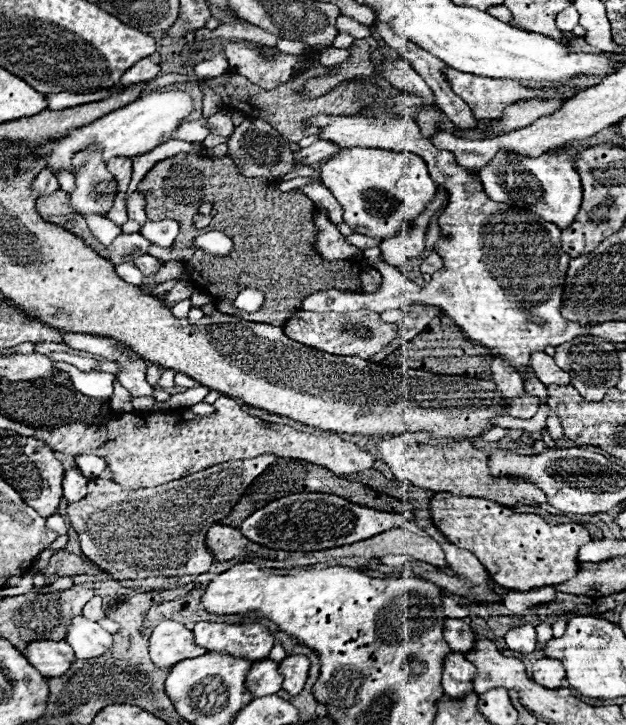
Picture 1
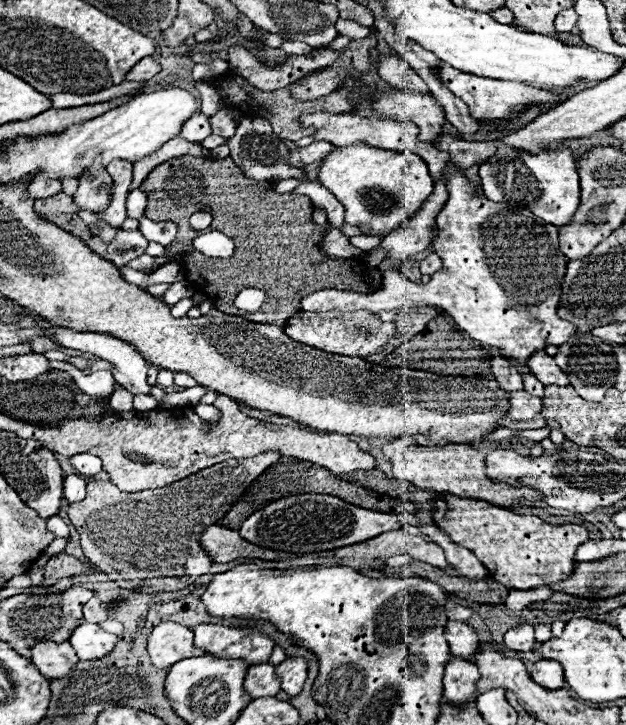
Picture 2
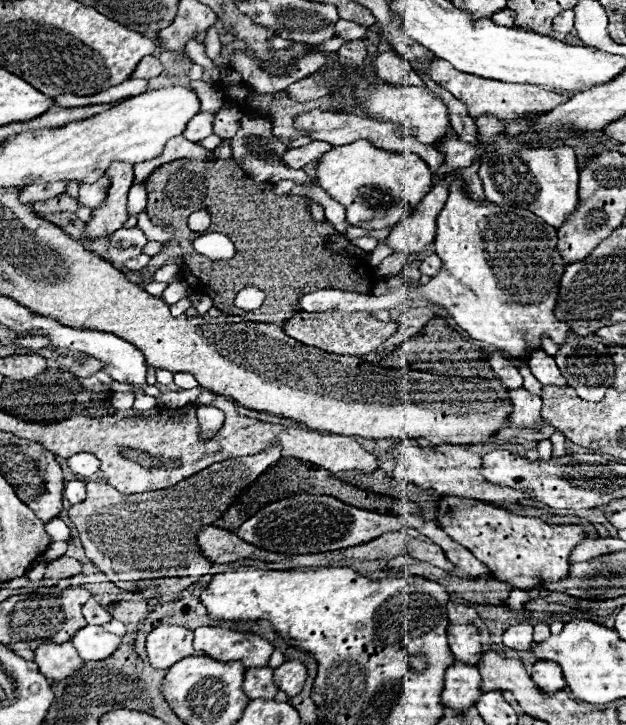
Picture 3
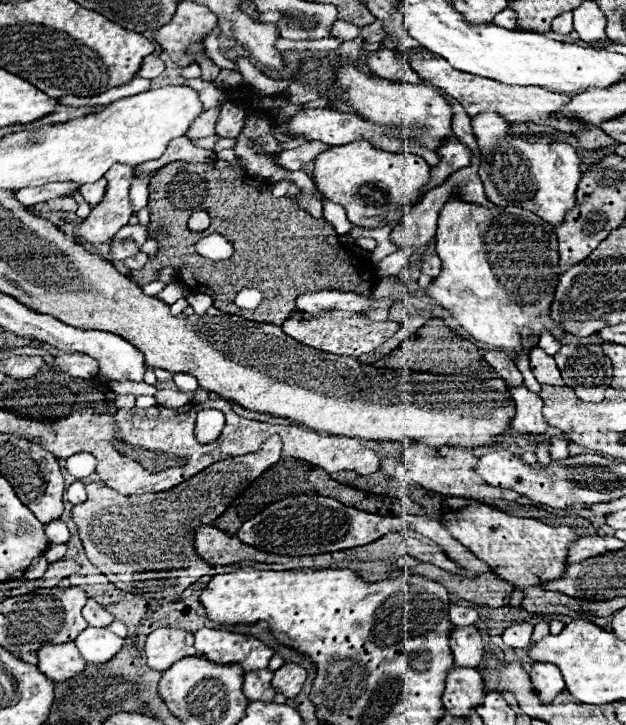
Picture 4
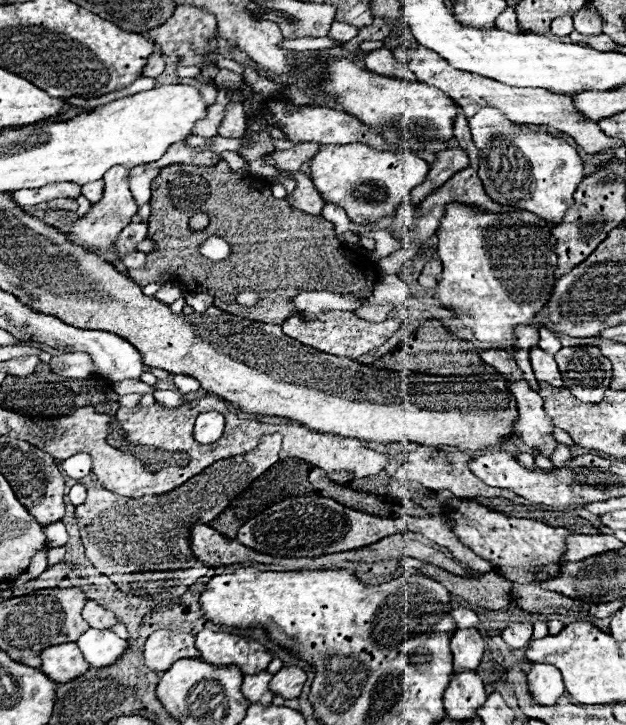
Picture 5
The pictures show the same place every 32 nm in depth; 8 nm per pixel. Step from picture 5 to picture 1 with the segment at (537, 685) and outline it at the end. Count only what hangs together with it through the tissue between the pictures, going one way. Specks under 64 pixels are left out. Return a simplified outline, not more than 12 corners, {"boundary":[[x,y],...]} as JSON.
{"boundary":[[538,658],[532,680],[546,688],[560,688],[566,670],[562,660]]}

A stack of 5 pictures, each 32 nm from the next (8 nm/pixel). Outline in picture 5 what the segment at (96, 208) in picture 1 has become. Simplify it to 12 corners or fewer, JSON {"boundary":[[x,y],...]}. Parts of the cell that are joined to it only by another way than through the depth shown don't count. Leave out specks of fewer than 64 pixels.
{"boundary":[[104,180],[82,186],[82,196],[96,204],[104,192]]}

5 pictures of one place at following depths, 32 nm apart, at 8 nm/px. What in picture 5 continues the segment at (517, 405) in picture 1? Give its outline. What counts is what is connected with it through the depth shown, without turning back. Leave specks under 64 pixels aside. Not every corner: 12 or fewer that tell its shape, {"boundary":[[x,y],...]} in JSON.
{"boundary":[[526,380],[508,388],[518,404],[514,432],[550,458],[556,440],[542,398]]}

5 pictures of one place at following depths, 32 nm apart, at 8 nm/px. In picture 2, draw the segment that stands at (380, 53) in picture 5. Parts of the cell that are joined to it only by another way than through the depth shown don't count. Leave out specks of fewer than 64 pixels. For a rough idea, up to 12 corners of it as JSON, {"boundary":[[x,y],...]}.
{"boundary":[[380,56],[378,74],[394,88],[430,94],[402,56]]}

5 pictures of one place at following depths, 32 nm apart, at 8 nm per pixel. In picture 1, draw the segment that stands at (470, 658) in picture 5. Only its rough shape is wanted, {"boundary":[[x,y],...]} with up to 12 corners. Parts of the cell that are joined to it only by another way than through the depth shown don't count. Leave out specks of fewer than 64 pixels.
{"boundary":[[446,618],[444,640],[468,654],[474,632],[464,620]]}

